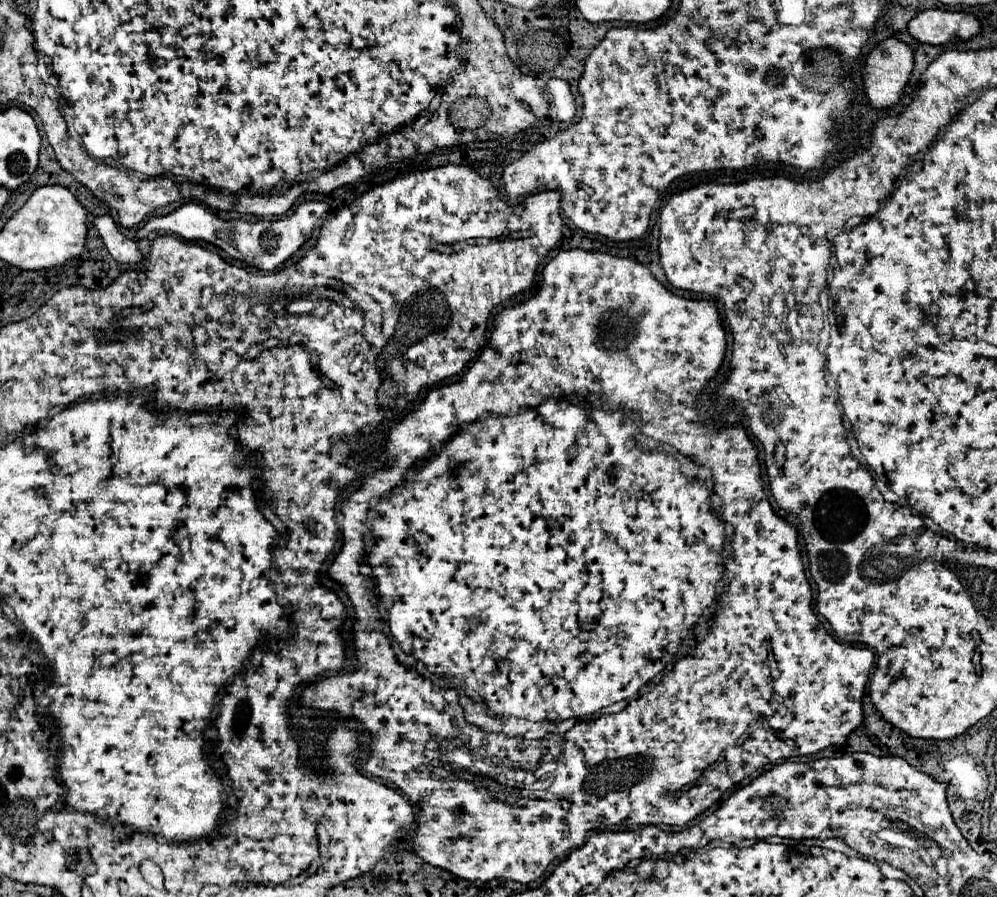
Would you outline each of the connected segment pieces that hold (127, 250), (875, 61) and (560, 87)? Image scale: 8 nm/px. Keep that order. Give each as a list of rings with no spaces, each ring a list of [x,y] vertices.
[[[111,215],[95,217],[93,227],[97,229],[99,237],[103,239],[103,243],[113,259],[117,259],[121,263],[139,263],[141,261],[137,243],[119,231],[119,227],[115,225]]]
[[[889,37],[887,41],[879,43],[867,57],[865,69],[863,69],[863,83],[865,83],[865,93],[869,97],[869,103],[875,109],[889,109],[897,105],[903,97],[903,91],[909,83],[913,71],[913,51],[909,45],[897,41],[895,37]]]
[[[551,79],[545,87],[547,97],[551,99],[553,107],[555,107],[555,115],[559,121],[571,121],[575,117],[577,111],[577,103],[571,95],[569,83],[563,79]]]

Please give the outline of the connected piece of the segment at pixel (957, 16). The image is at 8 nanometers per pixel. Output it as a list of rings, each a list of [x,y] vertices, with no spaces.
[[[927,9],[909,21],[909,33],[927,45],[945,45],[967,41],[979,35],[981,23],[977,17],[959,13],[959,11],[943,11],[943,9]]]

